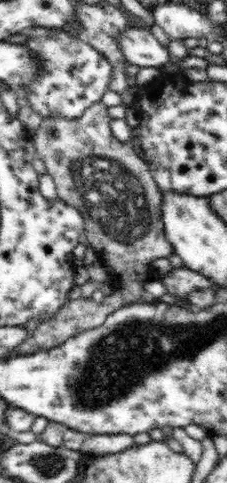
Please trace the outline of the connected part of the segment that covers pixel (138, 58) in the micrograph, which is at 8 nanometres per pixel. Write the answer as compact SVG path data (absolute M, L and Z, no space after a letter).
M130 26L117 37L117 42L125 54L127 63L141 68L159 68L173 58L167 47L163 47L151 31L144 28Z

